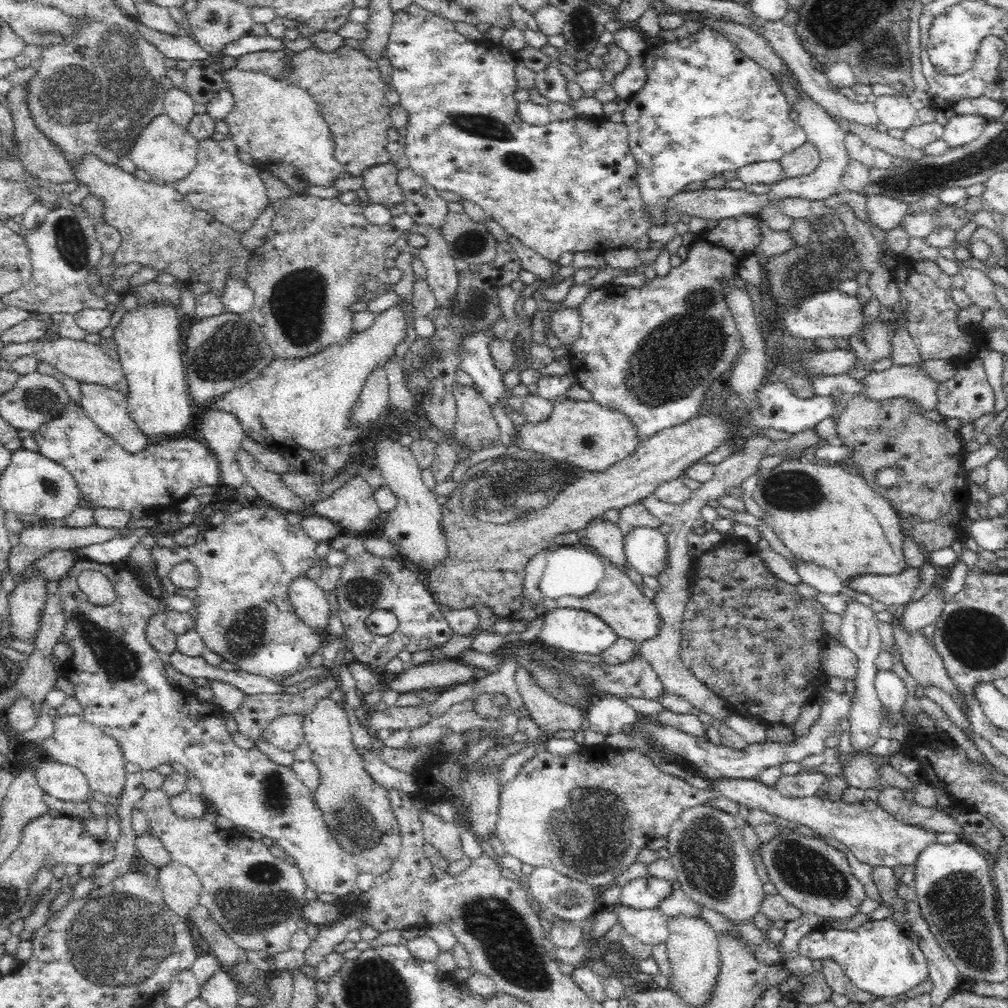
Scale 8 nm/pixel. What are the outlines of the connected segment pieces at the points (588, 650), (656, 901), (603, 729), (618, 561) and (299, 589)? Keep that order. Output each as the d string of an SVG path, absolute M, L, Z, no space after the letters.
M565 607L549 610L544 616L544 625L539 639L555 650L571 650L576 654L602 654L618 639L616 633L604 621L578 607Z
M647 874L621 887L619 900L614 906L629 906L636 910L658 909L658 905L667 898L672 889L672 880L660 880Z
M600 696L585 711L590 724L589 730L604 734L605 738L620 732L625 724L632 724L641 718L632 706L616 696Z
M600 516L593 518L585 529L585 546L612 562L616 569L624 572L628 560L624 553L625 534L620 527Z
M307 576L296 578L288 588L289 600L296 615L321 635L329 637L330 604L324 590Z

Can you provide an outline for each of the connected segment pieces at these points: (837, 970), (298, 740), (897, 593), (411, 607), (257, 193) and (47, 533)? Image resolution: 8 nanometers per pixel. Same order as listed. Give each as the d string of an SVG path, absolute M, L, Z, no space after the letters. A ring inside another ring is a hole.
M824 958L822 960L823 973L825 974L825 979L827 985L836 992L836 994L841 994L846 996L849 1002L862 1002L869 1004L876 996L866 992L865 990L860 990L857 986L852 984L852 981L843 973L843 968L834 960L830 958Z
M282 714L268 723L261 736L276 748L292 752L294 760L310 761L312 750L305 739L303 718L300 714Z
M909 566L904 573L898 575L862 574L850 580L847 586L887 606L908 606L912 602L911 598L918 584L920 584L920 568Z
M342 535L331 539L332 548L348 554L349 562L341 566L343 573L335 588L340 604L337 616L342 620L346 637L352 641L351 652L359 663L384 666L402 650L418 652L432 646L443 646L453 636L439 604L428 588L418 580L416 570L406 568L400 558L387 560L375 557L364 548L364 537ZM374 610L388 610L398 618L398 628L389 637L378 637L368 631L367 619Z
M229 137L220 142L208 138L199 141L197 163L192 172L172 186L194 209L204 210L228 228L244 233L270 204L266 187L258 176L260 172L254 164L246 164L238 158L238 147Z
M95 524L80 528L56 526L34 526L25 528L19 536L18 544L12 548L10 556L8 556L8 572L6 572L4 578L1 578L2 589L4 589L6 593L12 594L14 588L16 588L16 578L18 575L25 573L35 561L42 559L46 554L50 554L50 552L54 550L84 548L84 546L103 544L113 538L125 537L128 535L128 530L102 528Z

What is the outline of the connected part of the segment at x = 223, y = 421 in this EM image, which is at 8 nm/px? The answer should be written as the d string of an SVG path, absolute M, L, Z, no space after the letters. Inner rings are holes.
M210 408L201 419L200 430L207 448L218 459L220 467L220 484L231 488L241 487L247 483L236 458L237 450L244 438L244 429L236 415L228 411Z

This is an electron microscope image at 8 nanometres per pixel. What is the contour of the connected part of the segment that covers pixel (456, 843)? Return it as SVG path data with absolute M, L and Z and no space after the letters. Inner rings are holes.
M427 809L419 812L419 815L425 842L430 842L450 862L464 858L465 853L460 840L462 828L455 822L444 821Z

